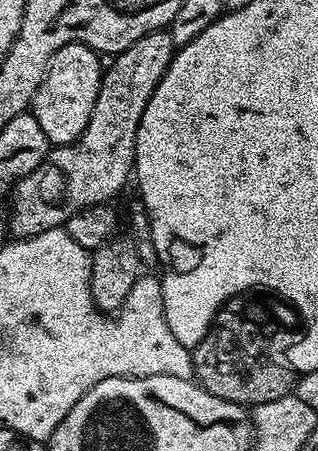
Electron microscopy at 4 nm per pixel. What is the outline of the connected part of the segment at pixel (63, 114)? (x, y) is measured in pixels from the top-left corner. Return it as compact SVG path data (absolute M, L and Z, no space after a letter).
M68 44L63 46L49 59L45 77L35 90L31 111L33 117L43 126L50 145L73 144L87 130L91 114L95 110L95 98L99 98L103 60L98 53L86 44Z

